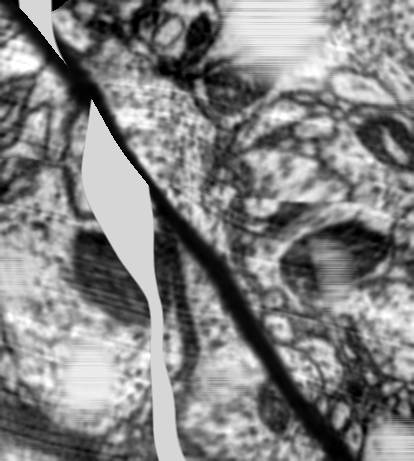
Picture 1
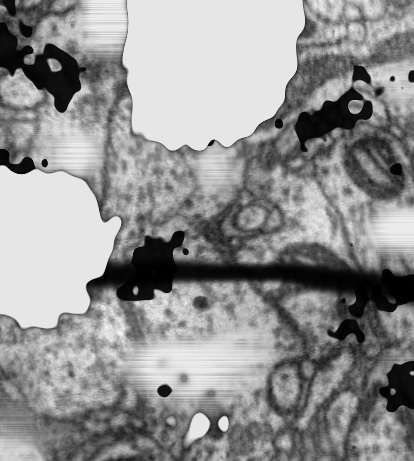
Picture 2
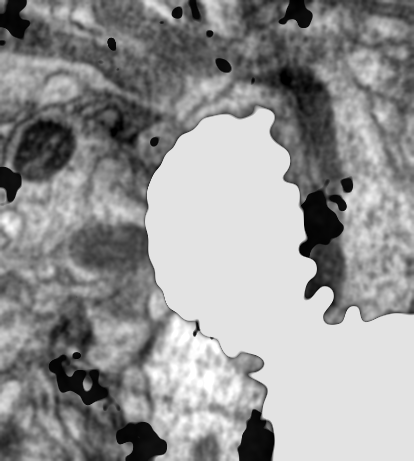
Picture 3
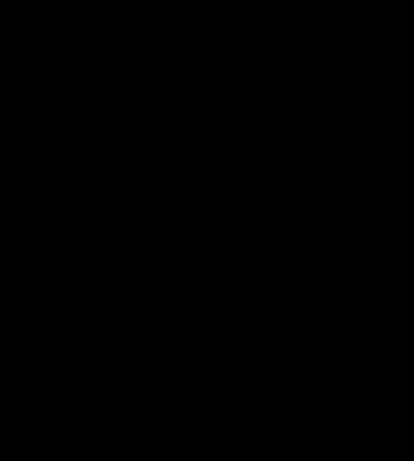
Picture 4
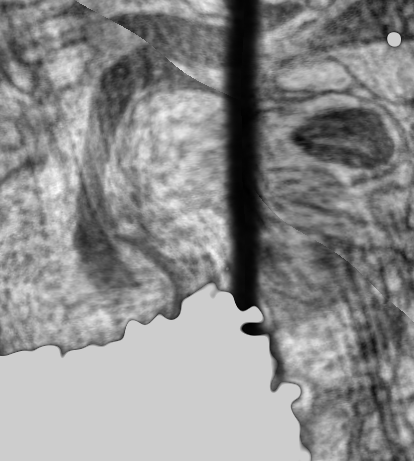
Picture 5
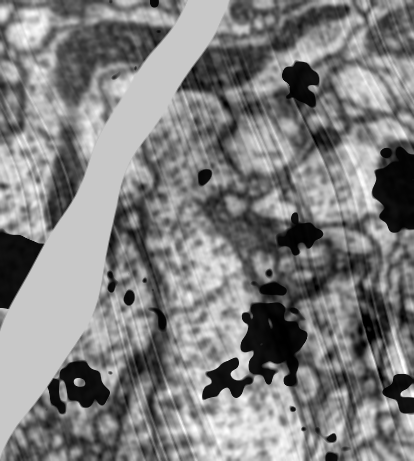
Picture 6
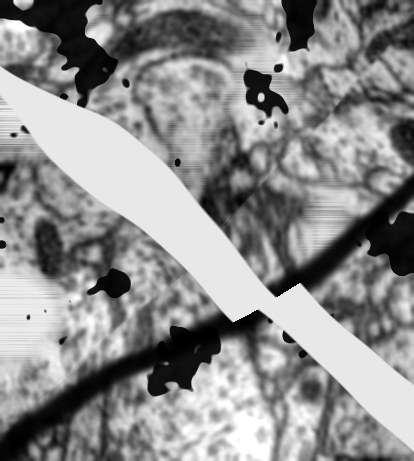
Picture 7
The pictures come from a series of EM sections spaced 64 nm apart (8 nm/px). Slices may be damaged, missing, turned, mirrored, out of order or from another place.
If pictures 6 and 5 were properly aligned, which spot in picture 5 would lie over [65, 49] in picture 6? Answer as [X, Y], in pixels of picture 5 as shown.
[110, 77]

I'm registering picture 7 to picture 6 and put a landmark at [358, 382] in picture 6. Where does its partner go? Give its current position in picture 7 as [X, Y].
[359, 325]

